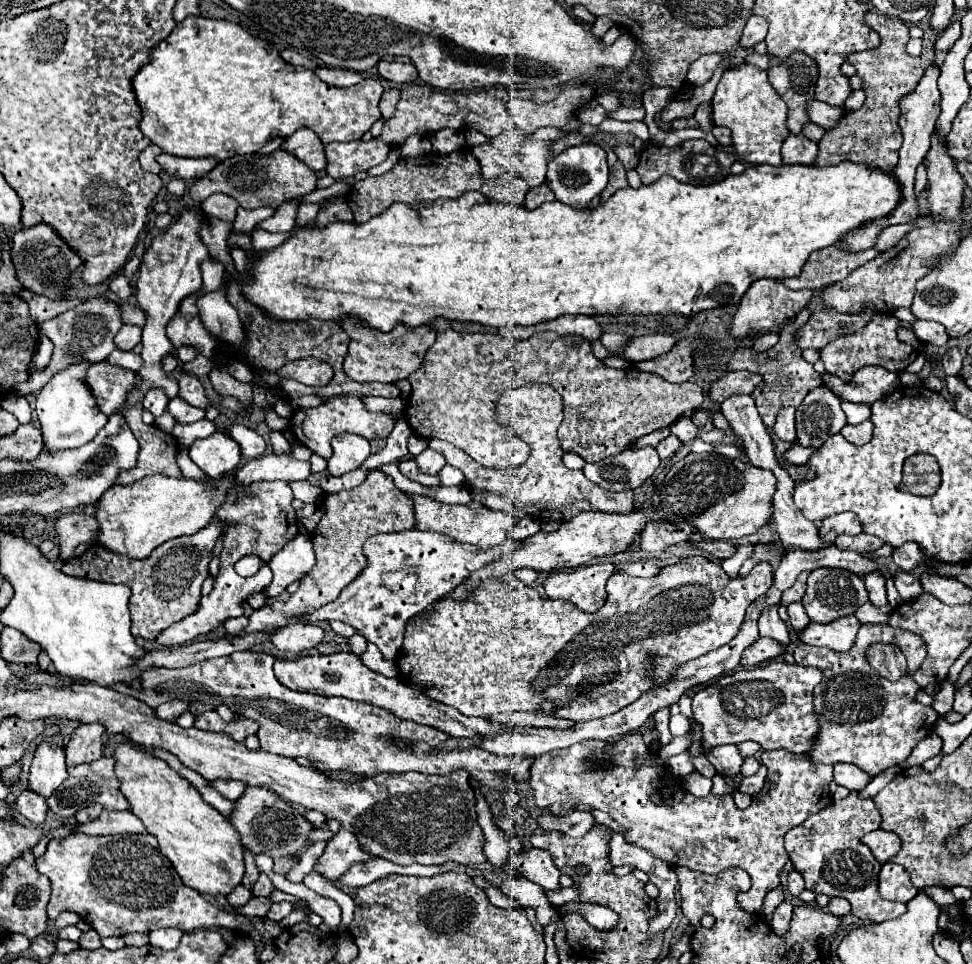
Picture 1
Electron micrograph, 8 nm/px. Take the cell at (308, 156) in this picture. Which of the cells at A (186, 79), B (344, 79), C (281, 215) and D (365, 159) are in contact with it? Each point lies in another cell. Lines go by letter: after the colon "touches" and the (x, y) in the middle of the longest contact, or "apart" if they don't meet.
A: touches (309, 129)
B: apart
C: apart
D: touches (325, 157)

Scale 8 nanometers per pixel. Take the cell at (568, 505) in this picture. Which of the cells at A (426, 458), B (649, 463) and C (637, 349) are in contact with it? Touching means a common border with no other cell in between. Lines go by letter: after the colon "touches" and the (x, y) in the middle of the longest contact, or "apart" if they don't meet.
A: touches (440, 452)
B: touches (602, 487)
C: apart

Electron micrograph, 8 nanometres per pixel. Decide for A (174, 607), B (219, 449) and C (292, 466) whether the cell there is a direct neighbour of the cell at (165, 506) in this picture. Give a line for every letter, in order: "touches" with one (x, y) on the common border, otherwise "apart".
A: touches (155, 548)
B: touches (217, 478)
C: touches (237, 481)

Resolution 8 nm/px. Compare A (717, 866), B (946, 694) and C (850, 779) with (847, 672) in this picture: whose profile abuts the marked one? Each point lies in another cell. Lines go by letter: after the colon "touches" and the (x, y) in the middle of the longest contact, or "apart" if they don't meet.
A: touches (818, 762)
B: touches (935, 711)
C: touches (857, 767)

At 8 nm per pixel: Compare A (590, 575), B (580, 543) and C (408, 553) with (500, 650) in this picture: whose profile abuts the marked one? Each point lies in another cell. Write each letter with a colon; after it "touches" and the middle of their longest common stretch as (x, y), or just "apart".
A: touches (582, 609)
B: touches (478, 586)
C: touches (404, 633)

